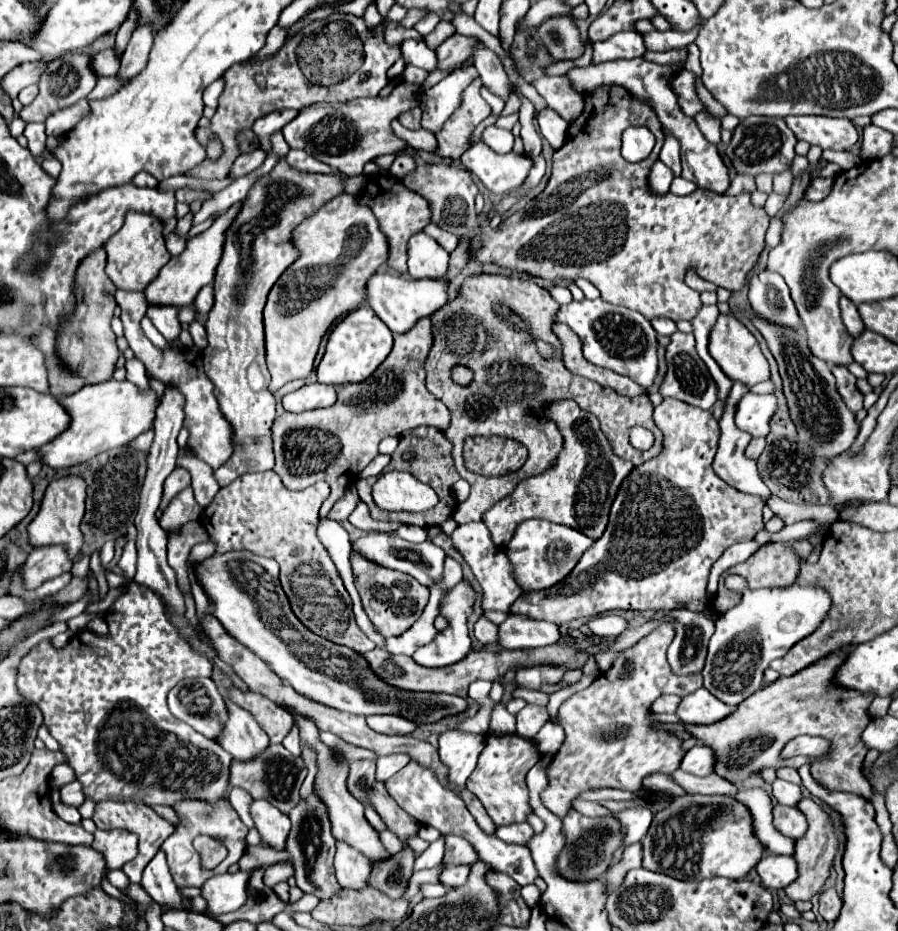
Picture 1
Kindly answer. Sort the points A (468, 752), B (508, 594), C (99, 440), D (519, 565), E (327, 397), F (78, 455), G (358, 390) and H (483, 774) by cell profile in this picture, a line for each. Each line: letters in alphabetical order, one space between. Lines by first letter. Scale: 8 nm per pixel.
A
B
C F
D
E
G
H

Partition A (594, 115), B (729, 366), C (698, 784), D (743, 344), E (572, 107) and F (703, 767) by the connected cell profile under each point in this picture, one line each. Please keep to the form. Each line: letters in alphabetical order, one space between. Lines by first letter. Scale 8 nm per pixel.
A
B D
C
E
F

